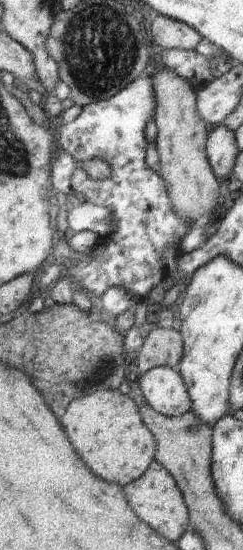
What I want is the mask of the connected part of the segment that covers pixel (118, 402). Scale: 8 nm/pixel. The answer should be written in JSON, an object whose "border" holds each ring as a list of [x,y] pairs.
{"border":[[[119,390],[98,391],[79,398],[61,421],[67,425],[75,449],[83,451],[87,463],[107,481],[129,485],[149,472],[157,461],[157,438],[142,418],[140,406]]]}

